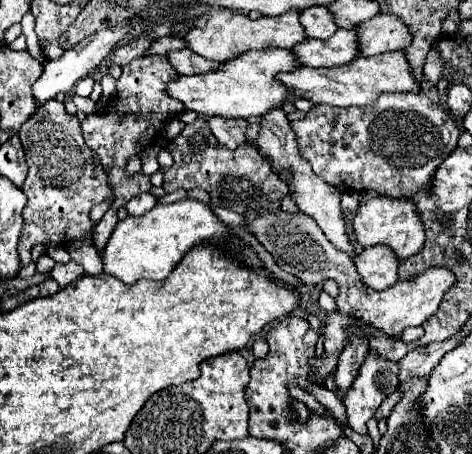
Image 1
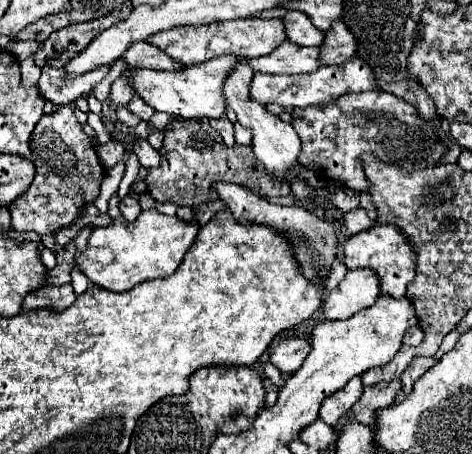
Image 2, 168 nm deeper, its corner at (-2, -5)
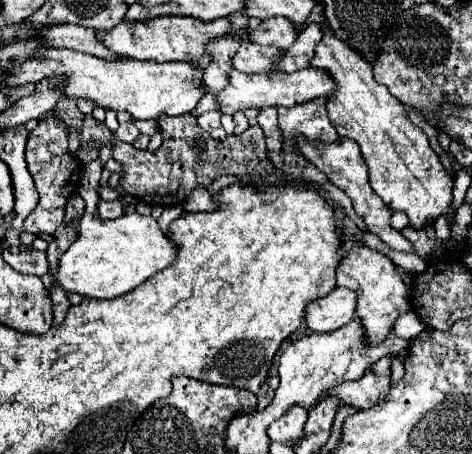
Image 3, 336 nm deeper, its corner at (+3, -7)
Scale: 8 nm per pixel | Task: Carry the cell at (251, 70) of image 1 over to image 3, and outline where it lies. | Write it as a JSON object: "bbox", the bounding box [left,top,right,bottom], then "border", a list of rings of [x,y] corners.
{"bbox":[6,49,204,119],"border":[[[46,49],[24,61],[6,79],[8,87],[38,83],[50,75],[64,75],[64,93],[72,99],[92,99],[96,105],[114,111],[128,111],[134,119],[158,119],[160,115],[186,115],[192,113],[204,97],[202,89],[204,69],[192,63],[142,63],[138,59],[106,61],[82,51]]]}

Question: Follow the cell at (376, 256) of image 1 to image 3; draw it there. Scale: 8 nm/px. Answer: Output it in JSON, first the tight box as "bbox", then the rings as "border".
{"bbox":[306,287,358,333],"border":[[[336,287],[326,297],[310,303],[306,309],[306,325],[316,333],[328,333],[346,325],[356,313],[358,295],[348,287]]]}

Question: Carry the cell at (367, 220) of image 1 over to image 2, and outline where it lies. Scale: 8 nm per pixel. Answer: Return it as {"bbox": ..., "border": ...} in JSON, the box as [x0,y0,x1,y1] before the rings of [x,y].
{"bbox":[343,223,415,299],"border":[[[375,223],[373,229],[349,237],[343,247],[343,261],[347,269],[373,269],[379,275],[379,289],[381,289],[379,295],[403,299],[407,285],[415,277],[415,255],[407,245],[405,235],[395,225]]]}

